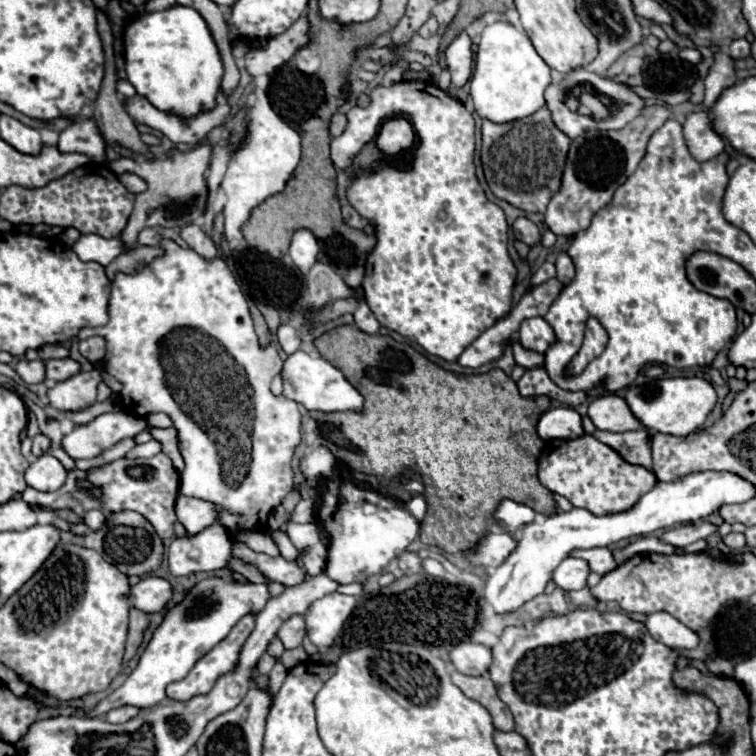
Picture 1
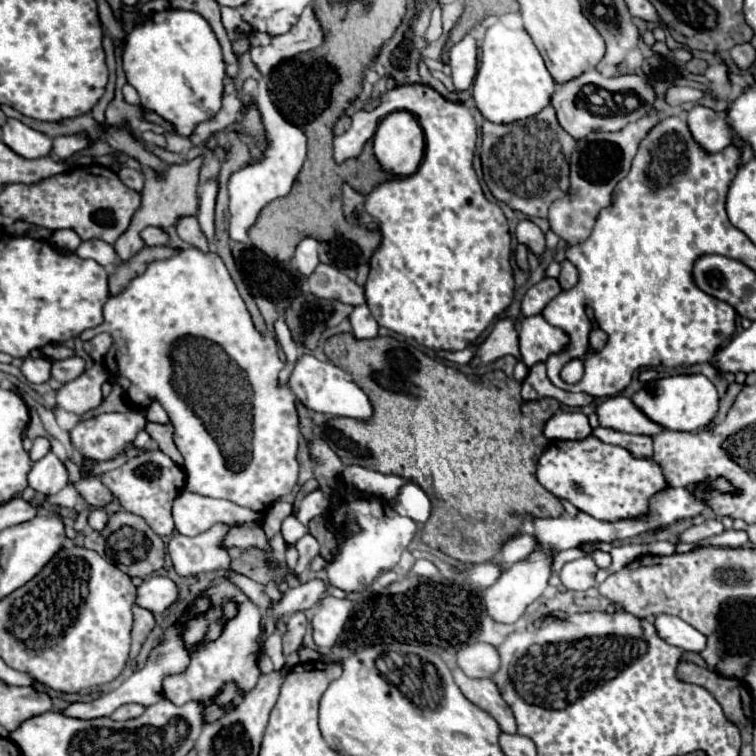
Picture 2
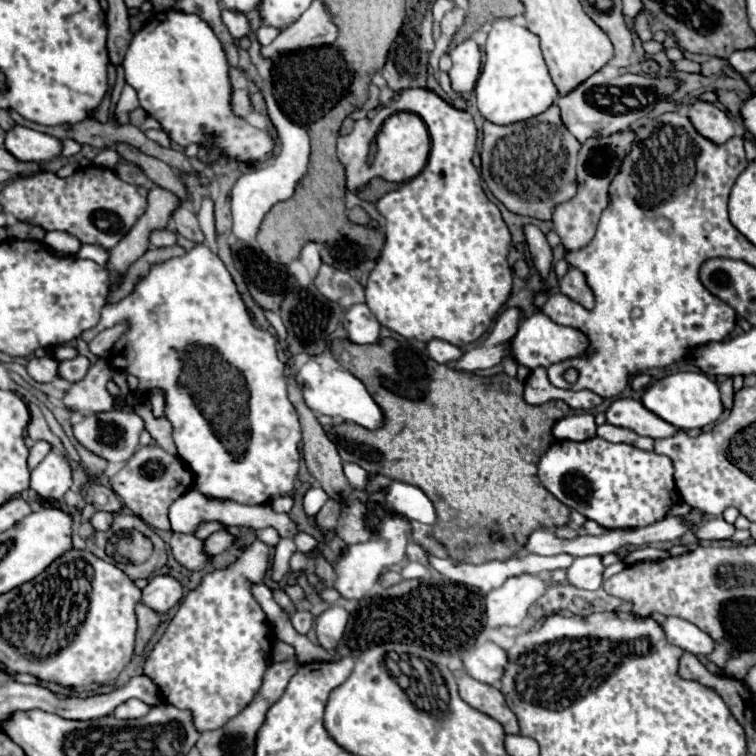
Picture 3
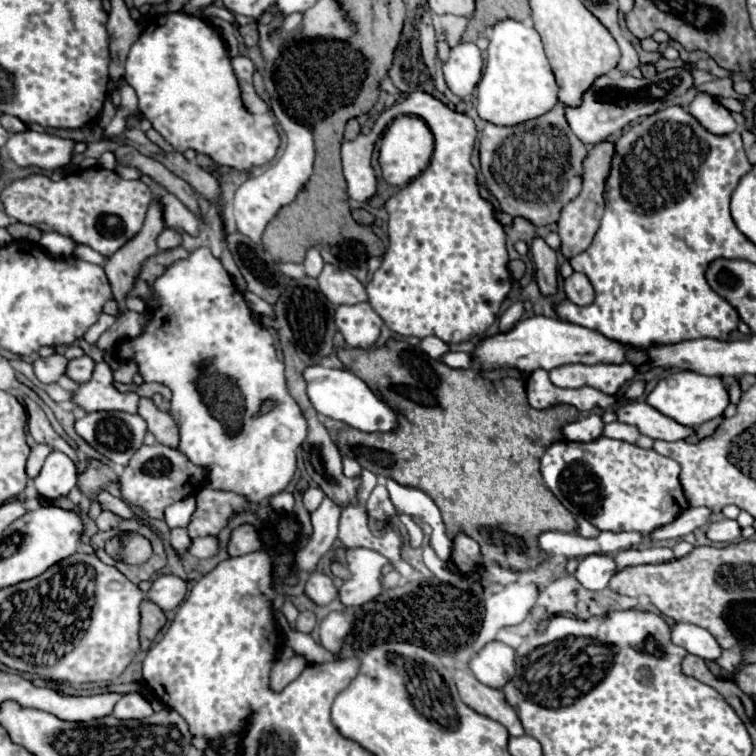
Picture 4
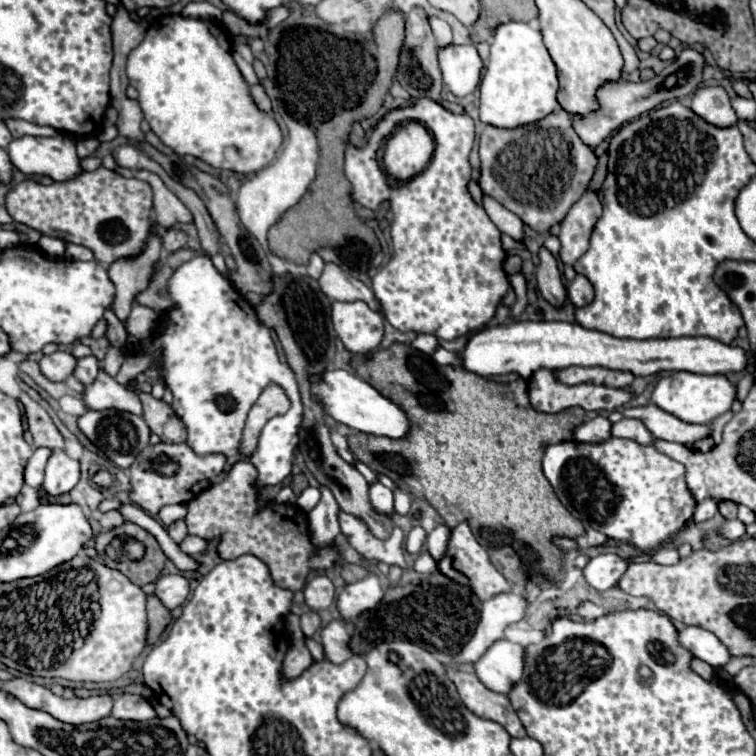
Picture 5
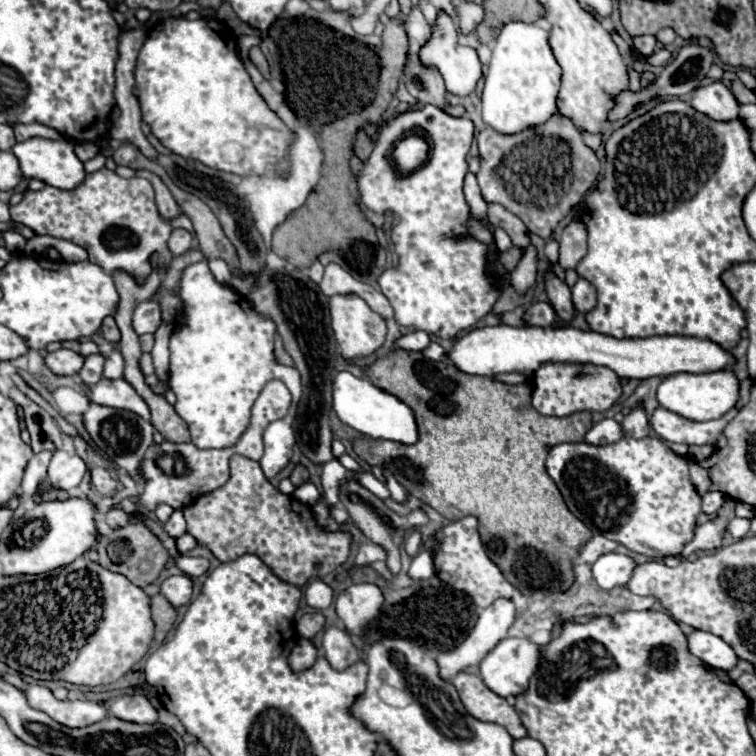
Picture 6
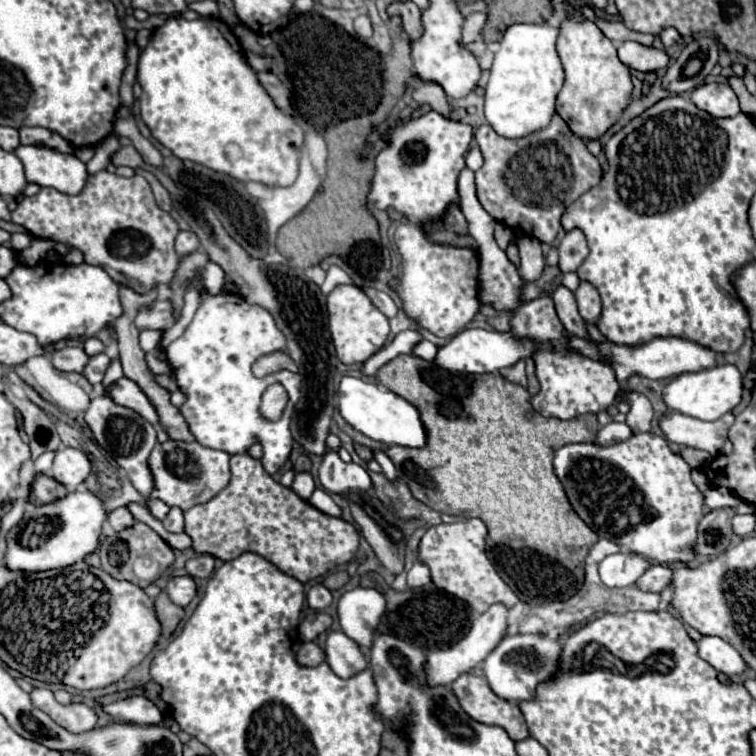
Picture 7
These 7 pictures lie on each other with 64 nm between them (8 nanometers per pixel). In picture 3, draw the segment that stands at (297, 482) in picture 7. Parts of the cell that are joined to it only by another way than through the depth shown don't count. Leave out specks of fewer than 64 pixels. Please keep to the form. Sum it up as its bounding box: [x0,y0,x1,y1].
[304,488,328,516]

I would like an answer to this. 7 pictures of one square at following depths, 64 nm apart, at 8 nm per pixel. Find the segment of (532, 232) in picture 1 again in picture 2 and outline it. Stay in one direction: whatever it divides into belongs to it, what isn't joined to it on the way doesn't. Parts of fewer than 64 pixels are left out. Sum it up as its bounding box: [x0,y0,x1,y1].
[516,220,546,256]

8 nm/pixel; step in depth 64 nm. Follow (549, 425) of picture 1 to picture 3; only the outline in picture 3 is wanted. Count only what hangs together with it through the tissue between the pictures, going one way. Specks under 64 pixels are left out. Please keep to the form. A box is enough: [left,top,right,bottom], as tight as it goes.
[552,414,596,442]

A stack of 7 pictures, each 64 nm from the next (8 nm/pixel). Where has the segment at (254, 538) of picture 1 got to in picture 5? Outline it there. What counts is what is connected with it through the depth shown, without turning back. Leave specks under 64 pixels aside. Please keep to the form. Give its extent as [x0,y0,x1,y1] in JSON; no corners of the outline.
[180,536,208,556]

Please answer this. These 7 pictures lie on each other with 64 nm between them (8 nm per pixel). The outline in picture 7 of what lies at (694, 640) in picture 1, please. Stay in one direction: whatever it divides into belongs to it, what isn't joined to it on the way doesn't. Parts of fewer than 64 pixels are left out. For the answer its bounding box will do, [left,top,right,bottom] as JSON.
[698,636,746,676]

